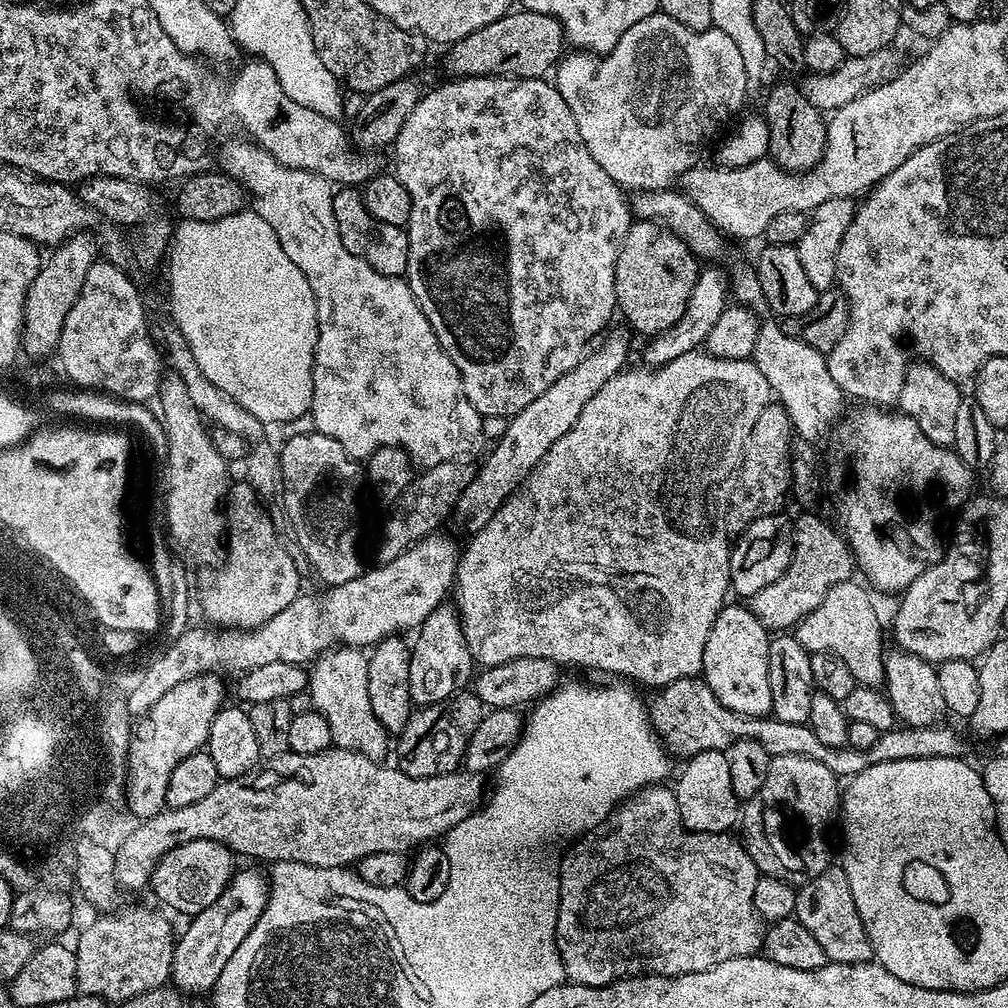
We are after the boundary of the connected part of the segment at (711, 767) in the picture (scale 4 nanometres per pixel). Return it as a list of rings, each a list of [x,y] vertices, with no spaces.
[[[706,750],[696,756],[687,757],[680,777],[674,783],[674,793],[678,802],[678,814],[685,829],[689,832],[728,832],[731,824],[738,820],[738,801],[734,794],[734,786],[730,786],[730,762],[723,751]]]

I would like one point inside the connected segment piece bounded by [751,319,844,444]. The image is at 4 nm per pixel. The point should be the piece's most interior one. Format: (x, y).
(799, 376)

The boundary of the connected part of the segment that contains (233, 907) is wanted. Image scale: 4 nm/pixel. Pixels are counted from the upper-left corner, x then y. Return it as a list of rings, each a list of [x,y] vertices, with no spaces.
[[[254,869],[237,871],[226,890],[218,894],[218,902],[206,906],[206,910],[187,921],[188,929],[179,933],[173,950],[170,980],[175,987],[185,994],[208,994],[215,989],[222,970],[226,970],[226,962],[230,962],[234,950],[238,950],[262,914],[269,887],[269,881],[265,877],[263,880]]]

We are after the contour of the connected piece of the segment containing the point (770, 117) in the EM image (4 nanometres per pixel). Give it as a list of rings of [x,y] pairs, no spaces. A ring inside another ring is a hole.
[[[776,84],[769,90],[762,119],[769,128],[768,152],[779,168],[799,174],[808,172],[820,161],[828,137],[825,117],[820,116],[821,109],[815,108],[797,85],[795,88],[792,84]]]

